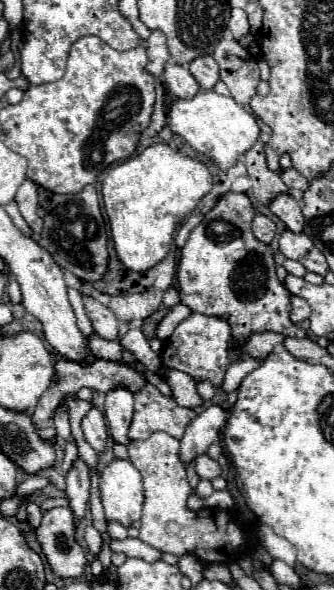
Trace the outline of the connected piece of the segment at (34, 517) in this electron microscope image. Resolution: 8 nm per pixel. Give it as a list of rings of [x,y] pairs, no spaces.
[[[29,502],[29,504],[27,504],[27,518],[29,518],[29,524],[31,524],[33,528],[39,528],[39,522],[41,522],[41,518],[43,518],[43,512],[41,512],[41,508],[39,508],[35,502]]]

